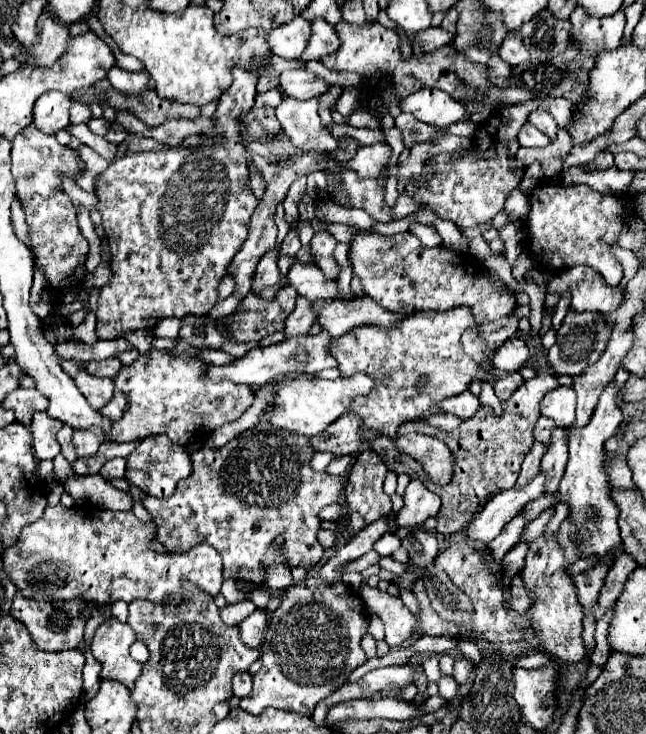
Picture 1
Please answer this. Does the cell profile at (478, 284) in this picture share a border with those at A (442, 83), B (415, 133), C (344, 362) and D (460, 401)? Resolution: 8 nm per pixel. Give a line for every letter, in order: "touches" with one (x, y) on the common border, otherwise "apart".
A: apart
B: apart
C: touches (445, 310)
D: apart

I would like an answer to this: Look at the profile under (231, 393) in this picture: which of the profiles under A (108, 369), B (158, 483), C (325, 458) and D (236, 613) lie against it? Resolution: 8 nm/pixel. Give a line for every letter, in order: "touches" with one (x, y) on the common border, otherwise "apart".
A: touches (117, 372)
B: touches (166, 436)
C: apart
D: apart

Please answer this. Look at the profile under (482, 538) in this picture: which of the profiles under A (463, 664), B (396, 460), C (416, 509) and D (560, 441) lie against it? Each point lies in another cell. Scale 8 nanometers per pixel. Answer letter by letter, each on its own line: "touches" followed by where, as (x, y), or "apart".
A: apart
B: touches (498, 492)
C: apart
D: touches (545, 480)

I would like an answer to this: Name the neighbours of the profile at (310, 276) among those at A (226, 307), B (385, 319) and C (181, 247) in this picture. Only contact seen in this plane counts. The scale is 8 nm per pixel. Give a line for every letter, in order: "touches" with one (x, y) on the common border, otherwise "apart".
A: apart
B: touches (326, 299)
C: apart

